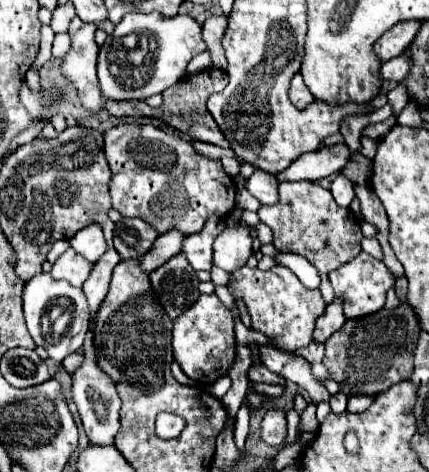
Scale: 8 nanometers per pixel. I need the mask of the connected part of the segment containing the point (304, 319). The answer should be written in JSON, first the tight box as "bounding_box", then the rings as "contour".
{"bounding_box":[228,265,326,351],"contour":[[[276,265],[268,271],[240,267],[230,273],[230,281],[234,281],[234,285],[228,289],[236,301],[246,303],[254,331],[264,333],[274,347],[282,351],[296,351],[312,341],[316,319],[326,307],[320,289],[304,287],[300,279],[284,265]]]}

